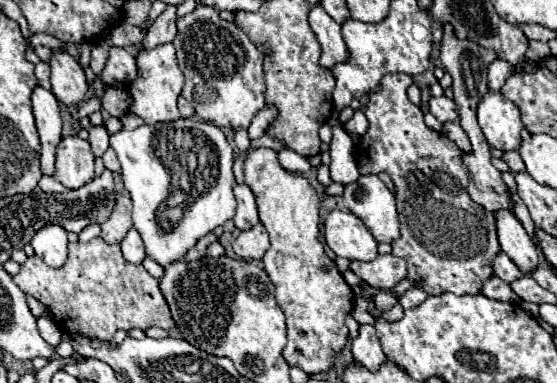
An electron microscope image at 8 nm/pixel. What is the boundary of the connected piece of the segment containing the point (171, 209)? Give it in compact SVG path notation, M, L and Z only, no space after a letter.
M180 118L164 124L142 124L134 130L118 130L110 134L110 146L114 148L118 162L122 166L122 180L132 198L132 220L134 228L144 240L146 256L150 256L160 266L182 260L186 252L216 226L222 226L236 212L236 198L232 194L234 174L232 162L234 152L228 144L224 132L208 122L196 122Z

